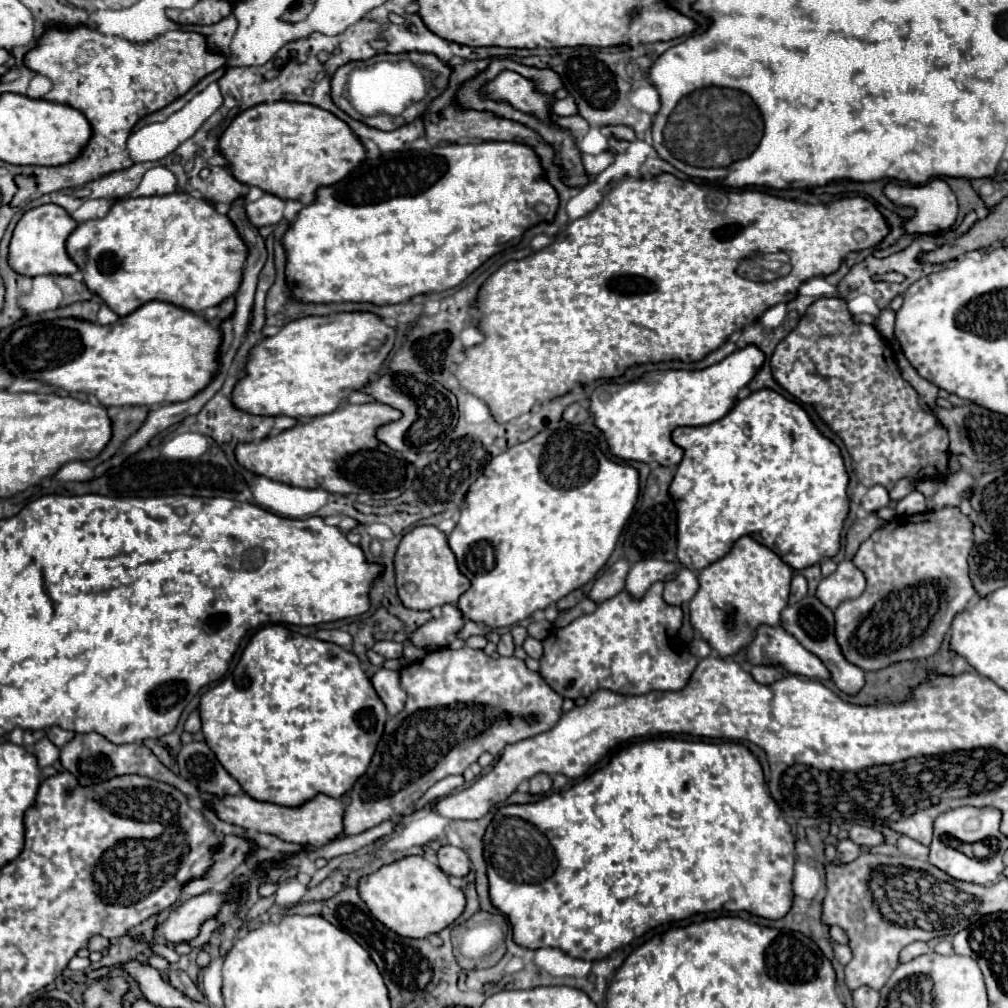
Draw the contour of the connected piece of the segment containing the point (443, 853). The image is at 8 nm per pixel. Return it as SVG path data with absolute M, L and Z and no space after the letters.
M441 846L439 852L439 868L449 876L467 876L469 874L469 856L465 850L455 846Z

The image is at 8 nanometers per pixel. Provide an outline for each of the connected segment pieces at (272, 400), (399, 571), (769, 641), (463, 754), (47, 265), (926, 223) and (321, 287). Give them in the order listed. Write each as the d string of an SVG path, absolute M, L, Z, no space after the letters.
M337 312L333 316L307 316L307 318L299 318L299 320L293 320L291 324L285 324L279 334L271 336L271 338L265 338L263 342L259 342L253 350L251 350L251 360L247 362L247 376L235 386L235 392L233 392L233 404L237 408L243 408L245 412L251 412L251 414L265 414L265 416L291 416L291 418L315 418L315 416L321 416L321 414L329 414L333 412L335 408L339 408L347 396L351 392L357 392L357 390L363 390L365 386L369 386L371 378L381 370L383 362L387 360L389 352L393 350L393 344L395 344L395 328L393 326L387 326L385 320L373 312Z
M417 526L401 538L395 552L395 584L399 600L411 610L431 610L443 604L455 604L469 588L469 580L461 576L455 554L447 544L447 536L435 526Z
M759 626L757 636L749 646L749 662L763 664L763 652L771 662L781 664L791 674L801 674L805 678L817 680L831 678L827 666L781 626Z
M469 646L461 650L435 650L423 660L401 668L401 688L407 692L407 706L399 714L389 716L367 772L351 788L349 804L345 804L343 810L343 832L339 838L355 836L401 816L409 806L423 798L435 782L449 774L463 774L463 770L477 762L483 752L499 758L505 744L551 730L563 714L563 698L541 678L541 674L531 672L523 660L515 656L495 660L485 656L483 650Z
M43 204L27 210L13 230L13 238L9 244L9 264L15 268L15 272L31 278L39 274L75 274L79 268L65 250L65 242L75 228L77 222L67 214L65 208L57 204Z
M933 178L925 184L887 184L885 194L887 194L889 200L893 200L899 206L917 208L917 214L905 224L905 230L909 234L917 234L917 236L921 236L921 234L941 234L941 232L947 232L949 228L953 228L953 224L957 220L955 194L951 192L951 188L941 178Z
M477 142L477 144L439 144L439 146L433 146L431 150L409 150L409 152L397 152L397 154L383 154L379 160L377 158L367 158L363 162L363 166L349 174L345 180L341 180L339 184L333 184L333 186L327 186L327 188L321 188L317 192L317 200L315 204L311 206L305 206L299 214L297 214L297 220L291 224L291 228L287 230L287 234L283 236L283 246L287 248L287 280L291 280L295 284L295 296L299 296L299 300L303 302L373 302L373 304L399 304L399 302L405 302L417 294L429 294L429 292L443 292L447 288L455 288L459 286L471 272L475 272L485 260L489 260L491 256L511 248L511 246L517 246L521 240L523 240L523 234L531 228L531 226L537 226L539 222L553 222L555 220L555 214L557 214L557 208L559 208L559 194L557 190L551 186L551 182L547 180L545 176L545 168L541 166L541 160L539 156L535 154L533 148L527 148L525 144L511 144L511 142Z

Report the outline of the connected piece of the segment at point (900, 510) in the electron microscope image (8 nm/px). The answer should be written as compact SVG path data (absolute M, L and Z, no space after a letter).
M913 490L911 494L907 494L903 500L897 502L897 514L899 516L909 516L909 514L919 514L925 512L925 498L921 492Z

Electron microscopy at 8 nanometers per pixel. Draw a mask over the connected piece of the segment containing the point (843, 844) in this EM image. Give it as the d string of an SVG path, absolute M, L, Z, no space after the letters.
M841 840L837 846L837 860L843 864L849 864L861 856L861 846L857 846L853 840Z

